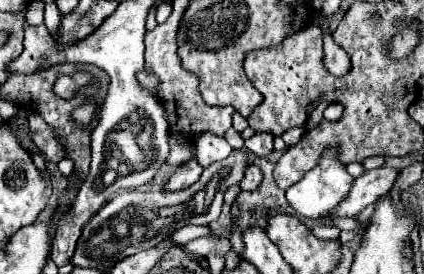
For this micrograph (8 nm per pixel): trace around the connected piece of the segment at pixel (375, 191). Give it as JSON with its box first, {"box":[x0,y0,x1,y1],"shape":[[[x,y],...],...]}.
{"box":[331,168,397,216],"shape":[[[377,168],[377,170],[367,170],[359,178],[355,178],[351,192],[347,194],[347,200],[331,212],[331,216],[355,216],[359,214],[365,206],[373,204],[381,194],[387,194],[395,182],[397,172],[393,168]]]}

